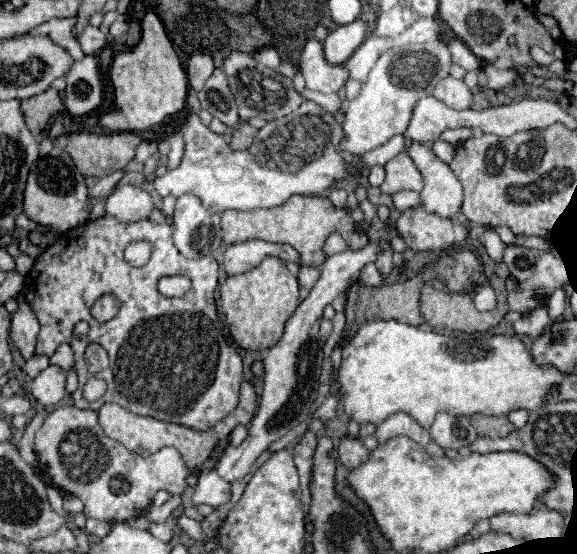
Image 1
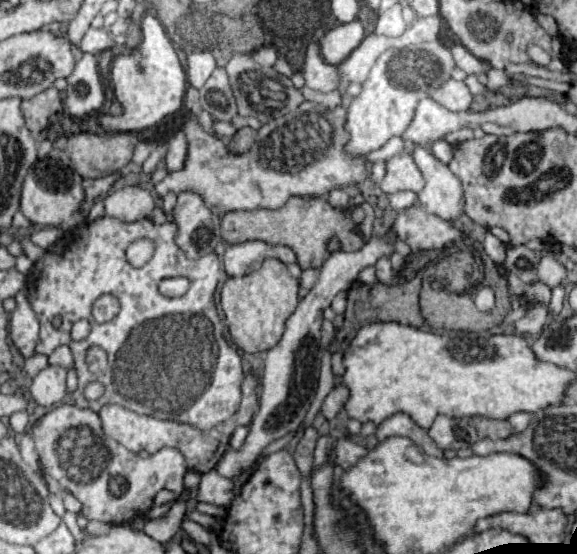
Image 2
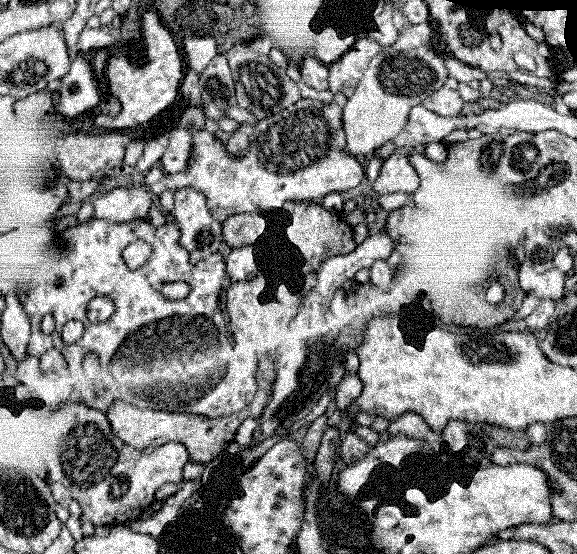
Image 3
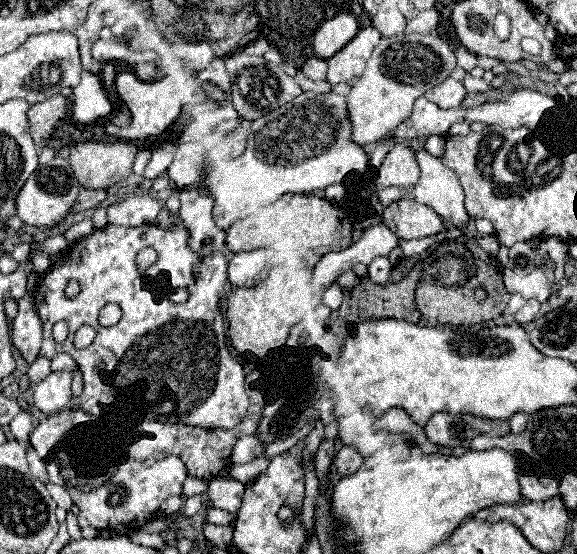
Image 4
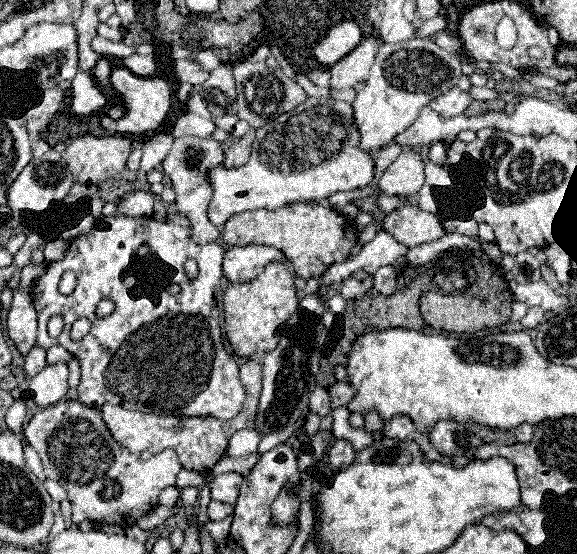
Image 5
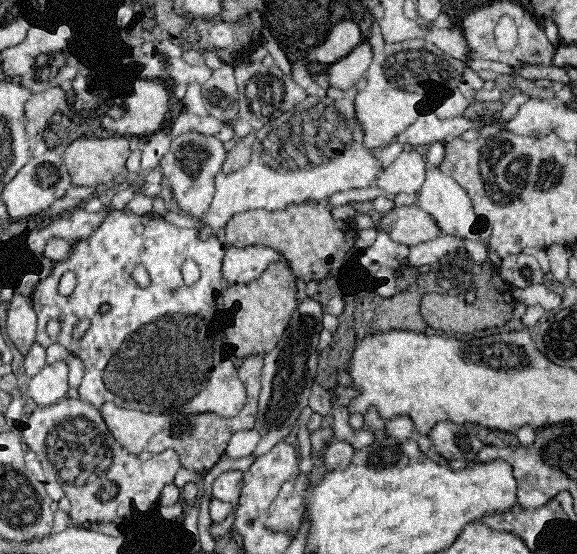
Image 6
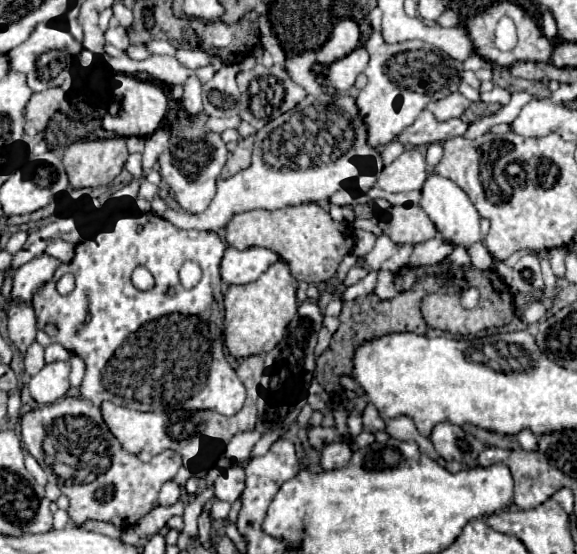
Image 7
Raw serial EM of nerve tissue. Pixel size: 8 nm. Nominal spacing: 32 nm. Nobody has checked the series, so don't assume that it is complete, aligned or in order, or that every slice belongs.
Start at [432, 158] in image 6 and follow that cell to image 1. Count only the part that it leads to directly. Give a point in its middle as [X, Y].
[445, 152]

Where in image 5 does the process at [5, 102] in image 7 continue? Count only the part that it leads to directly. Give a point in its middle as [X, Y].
[0, 146]

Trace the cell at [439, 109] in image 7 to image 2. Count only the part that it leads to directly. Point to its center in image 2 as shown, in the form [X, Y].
[455, 96]

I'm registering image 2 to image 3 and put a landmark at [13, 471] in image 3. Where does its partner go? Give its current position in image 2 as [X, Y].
[8, 465]

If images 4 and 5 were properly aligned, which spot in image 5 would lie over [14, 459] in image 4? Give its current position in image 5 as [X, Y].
[10, 452]

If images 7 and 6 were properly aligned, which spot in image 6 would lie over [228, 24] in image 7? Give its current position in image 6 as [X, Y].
[228, 24]

